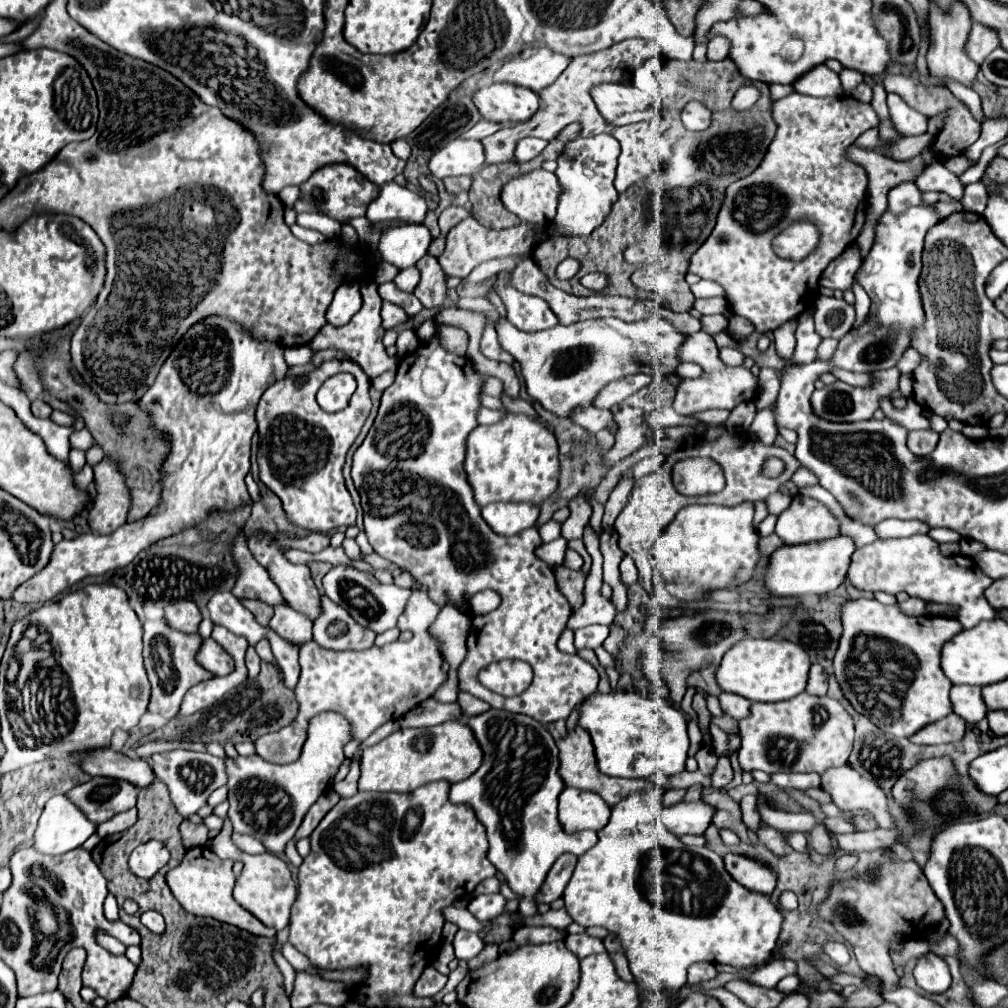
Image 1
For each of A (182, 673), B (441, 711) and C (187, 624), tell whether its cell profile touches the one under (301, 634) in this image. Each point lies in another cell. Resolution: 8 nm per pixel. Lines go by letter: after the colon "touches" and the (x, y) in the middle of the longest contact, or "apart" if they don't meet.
A: apart
B: apart
C: apart

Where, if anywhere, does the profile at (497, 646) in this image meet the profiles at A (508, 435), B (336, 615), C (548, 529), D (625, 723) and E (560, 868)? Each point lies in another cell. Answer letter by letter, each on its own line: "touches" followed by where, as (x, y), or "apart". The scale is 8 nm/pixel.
A: touches (464, 468)
B: apart
C: touches (540, 535)
D: touches (586, 697)
E: apart

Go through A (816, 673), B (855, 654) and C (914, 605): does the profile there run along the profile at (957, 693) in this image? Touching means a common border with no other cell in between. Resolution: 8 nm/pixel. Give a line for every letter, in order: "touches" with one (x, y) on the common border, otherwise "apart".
A: apart
B: touches (950, 699)
C: apart

